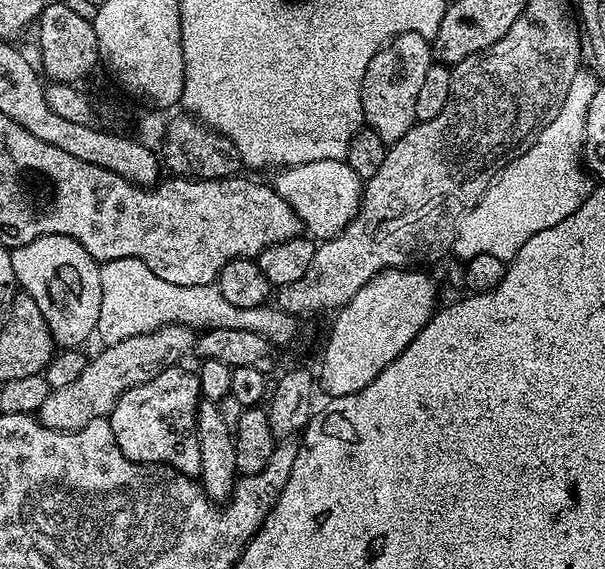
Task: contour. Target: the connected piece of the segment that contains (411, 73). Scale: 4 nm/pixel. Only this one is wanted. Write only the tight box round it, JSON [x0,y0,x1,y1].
[362,32,434,146]

